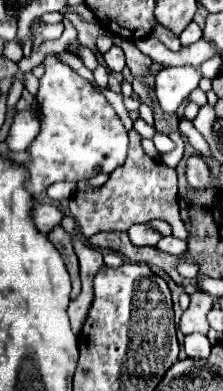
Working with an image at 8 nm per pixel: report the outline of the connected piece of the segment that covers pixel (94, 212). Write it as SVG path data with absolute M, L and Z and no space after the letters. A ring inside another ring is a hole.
M130 130L128 136L130 136L130 148L126 164L120 166L114 174L110 174L104 186L94 188L86 194L72 196L70 212L76 224L80 226L80 232L86 238L94 236L96 232L126 232L134 224L144 224L148 220L160 218L172 226L176 238L188 242L190 232L186 230L176 204L176 192L178 192L176 170L168 168L164 162L148 158L140 146L140 134L136 130Z

